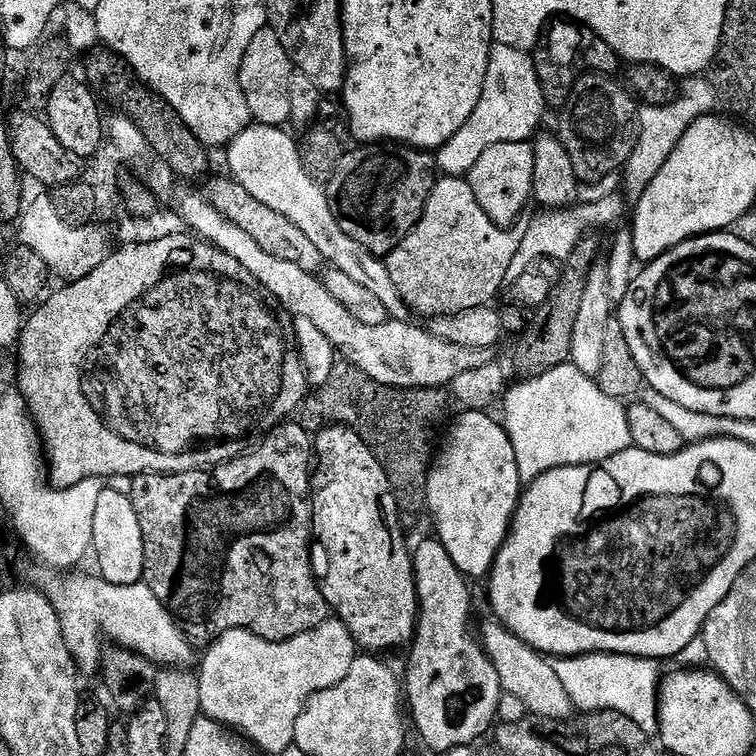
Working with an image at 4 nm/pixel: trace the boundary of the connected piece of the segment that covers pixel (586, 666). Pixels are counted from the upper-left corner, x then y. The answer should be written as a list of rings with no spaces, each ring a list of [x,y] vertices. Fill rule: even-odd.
[[[593,652],[582,656],[557,659],[553,668],[562,679],[563,686],[572,698],[573,705],[580,710],[603,710],[621,712],[636,723],[643,732],[652,734],[658,728],[658,693],[662,683],[661,665],[643,656],[618,656],[614,652]]]

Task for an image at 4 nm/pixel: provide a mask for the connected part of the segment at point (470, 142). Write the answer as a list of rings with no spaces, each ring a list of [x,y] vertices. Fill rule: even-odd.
[[[493,43],[482,98],[462,130],[458,130],[458,134],[454,134],[454,138],[450,138],[435,153],[439,171],[444,176],[464,178],[471,172],[474,162],[490,150],[490,146],[531,141],[536,127],[544,120],[544,108],[546,101],[536,73],[535,59],[527,51]]]

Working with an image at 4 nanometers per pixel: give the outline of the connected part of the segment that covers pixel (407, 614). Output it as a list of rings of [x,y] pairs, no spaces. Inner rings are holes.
[[[335,422],[329,423],[327,426],[319,429],[314,436],[315,441],[315,455],[322,462],[324,468],[320,468],[320,478],[316,479],[315,491],[315,509],[312,513],[312,530],[317,541],[324,543],[324,548],[328,551],[328,573],[323,573],[322,587],[324,589],[324,597],[328,603],[329,609],[339,619],[344,621],[347,625],[357,645],[365,653],[368,654],[384,654],[380,652],[388,652],[391,648],[400,648],[411,645],[416,635],[416,625],[420,614],[420,597],[416,595],[416,573],[412,567],[413,553],[410,551],[409,545],[400,541],[400,532],[397,531],[396,523],[383,523],[381,521],[382,513],[384,513],[384,495],[390,487],[388,483],[388,474],[384,469],[384,465],[380,459],[372,452],[372,447],[367,444],[356,433],[353,428],[349,428],[347,424],[337,424]]]

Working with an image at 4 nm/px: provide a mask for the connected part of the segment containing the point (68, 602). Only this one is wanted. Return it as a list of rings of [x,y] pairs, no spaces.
[[[80,570],[68,575],[72,574],[50,592],[50,599],[64,627],[64,641],[81,669],[101,667],[104,636],[113,640],[113,645],[145,656],[157,666],[191,665],[193,641],[147,584],[111,584],[99,574],[83,576]]]

